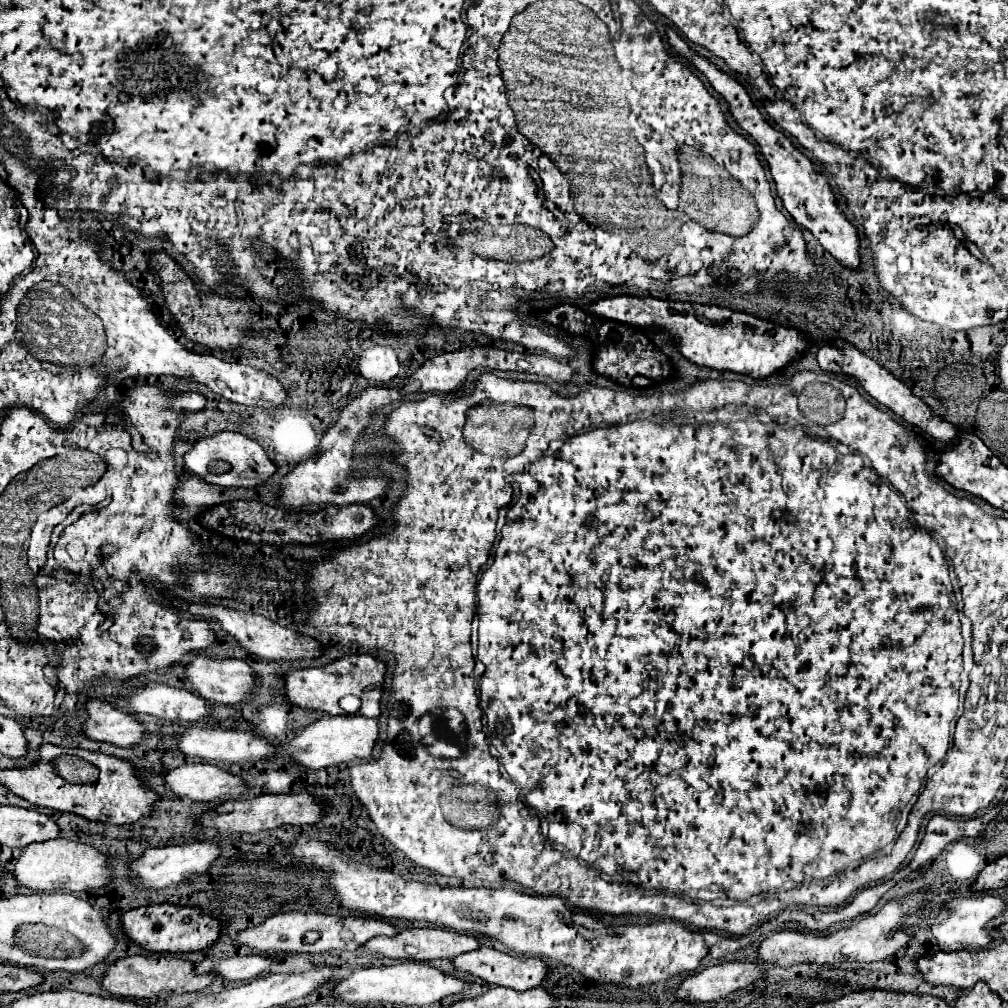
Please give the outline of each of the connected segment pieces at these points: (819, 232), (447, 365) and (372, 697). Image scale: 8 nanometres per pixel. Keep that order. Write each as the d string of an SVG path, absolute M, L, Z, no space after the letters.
M668 28L666 32L668 32L668 42L670 42L670 46L672 46L676 52L680 52L684 58L688 58L688 60L710 80L710 84L714 86L714 90L716 90L718 94L722 94L722 98L728 102L730 112L732 112L734 120L738 122L738 126L740 126L742 130L746 130L746 132L754 138L754 142L760 146L760 152L764 154L764 158L766 158L766 162L768 162L768 168L770 168L770 172L772 172L772 176L774 176L776 192L778 192L778 196L782 198L784 208L786 208L786 210L792 214L792 218L796 220L796 224L800 224L800 226L804 226L806 230L810 230L810 232L814 234L814 238L822 244L822 248L824 248L826 252L830 252L842 266L852 268L852 270L858 270L858 268L860 268L860 240L858 240L858 230L854 228L854 224L848 222L846 214L838 208L836 198L834 198L834 194L832 194L832 190L830 190L830 184L828 184L826 176L820 174L820 172L816 170L816 166L814 166L798 148L794 148L794 144L792 144L782 132L774 130L774 128L762 118L762 114L758 112L758 108L756 108L756 106L752 104L752 100L748 98L746 90L744 90L732 76L728 76L726 72L718 70L718 68L716 68L714 64L710 64L706 58L696 56L696 54L688 48L688 44L686 44L672 28Z
M464 348L458 352L448 352L448 354L440 354L432 360L428 360L416 374L414 378L422 384L422 392L428 394L448 394L448 392L456 392L462 388L462 384L466 382L466 376L472 370L502 370L502 372L518 372L518 366L522 362L522 354L516 352L506 352L500 348Z
M354 654L354 656L340 658L324 668L294 670L294 674L290 674L286 678L286 700L300 708L320 710L320 712L338 716L338 714L342 714L342 708L338 706L340 698L344 698L346 694L354 694L362 700L362 708L358 710L358 714L366 716L366 718L378 718L384 676L386 676L386 664L382 660L378 660L370 654Z

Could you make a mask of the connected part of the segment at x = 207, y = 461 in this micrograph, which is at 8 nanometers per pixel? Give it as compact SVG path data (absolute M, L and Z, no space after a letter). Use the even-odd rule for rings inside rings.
M220 432L210 438L200 438L194 444L194 448L184 456L184 460L186 460L186 468L190 472L194 472L194 474L202 476L206 482L218 484L222 488L256 488L260 484L266 484L276 472L276 464L272 464L272 460L268 458L268 454L264 452L264 448L260 444L256 444L254 440L250 440L242 434L234 434L234 432ZM216 460L228 462L230 470L220 476L210 472L210 464L214 464ZM248 470L252 472L252 476L244 476Z

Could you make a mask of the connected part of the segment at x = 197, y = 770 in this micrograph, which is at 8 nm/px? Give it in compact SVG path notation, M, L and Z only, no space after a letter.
M184 764L166 776L166 784L178 796L188 796L196 802L212 802L222 796L236 798L246 792L246 782L212 764Z

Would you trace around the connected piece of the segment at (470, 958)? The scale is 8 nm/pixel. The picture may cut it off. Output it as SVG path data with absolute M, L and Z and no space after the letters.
M482 946L476 952L466 952L454 958L454 966L462 972L470 972L482 980L486 980L488 984L496 984L496 986L506 986L506 988L514 988L514 990L528 990L528 988L536 988L540 986L548 974L550 968L546 962L542 962L540 958L514 958L510 954L498 952L490 946Z

